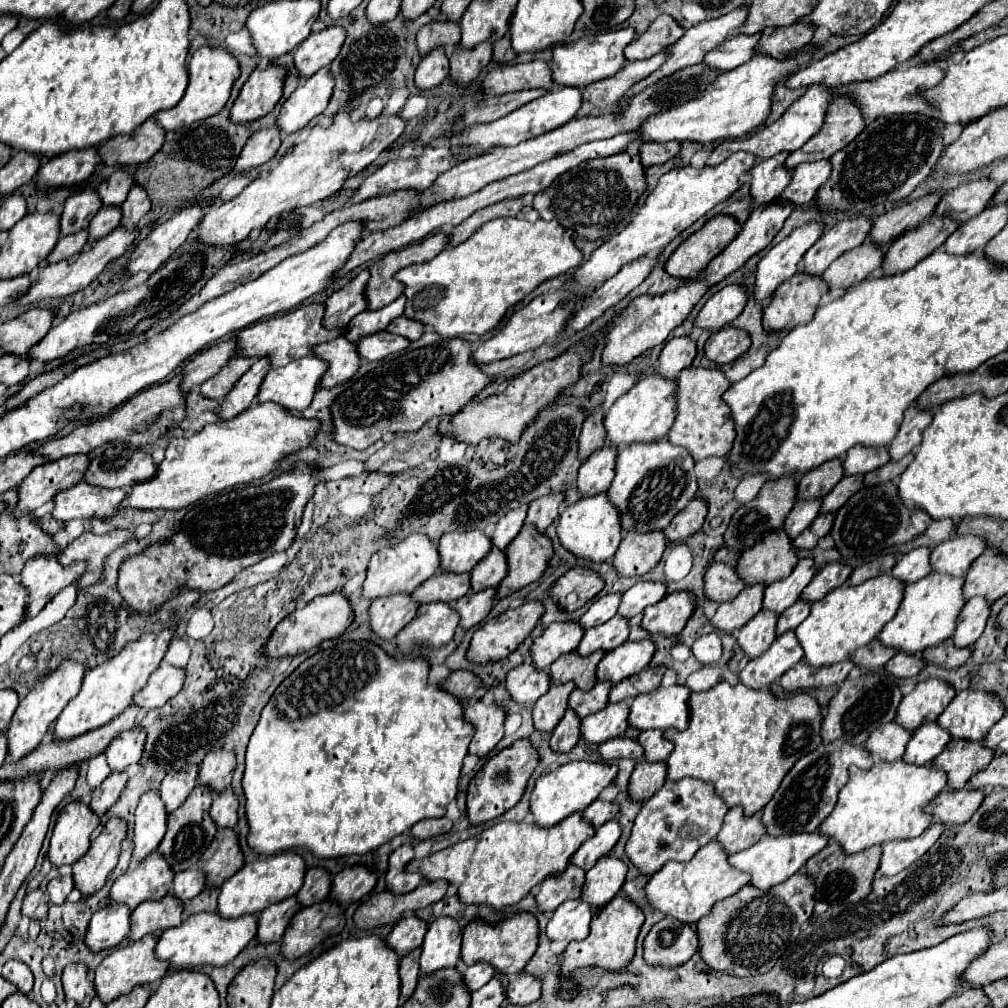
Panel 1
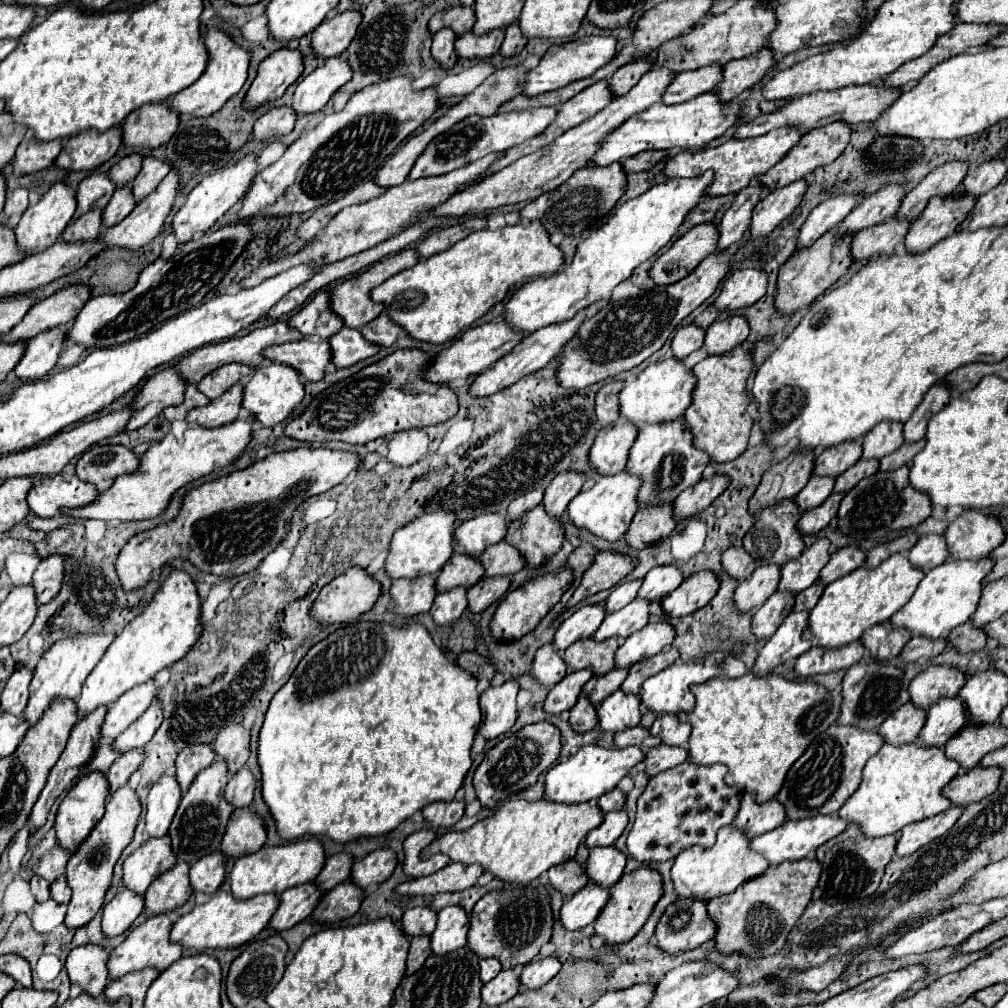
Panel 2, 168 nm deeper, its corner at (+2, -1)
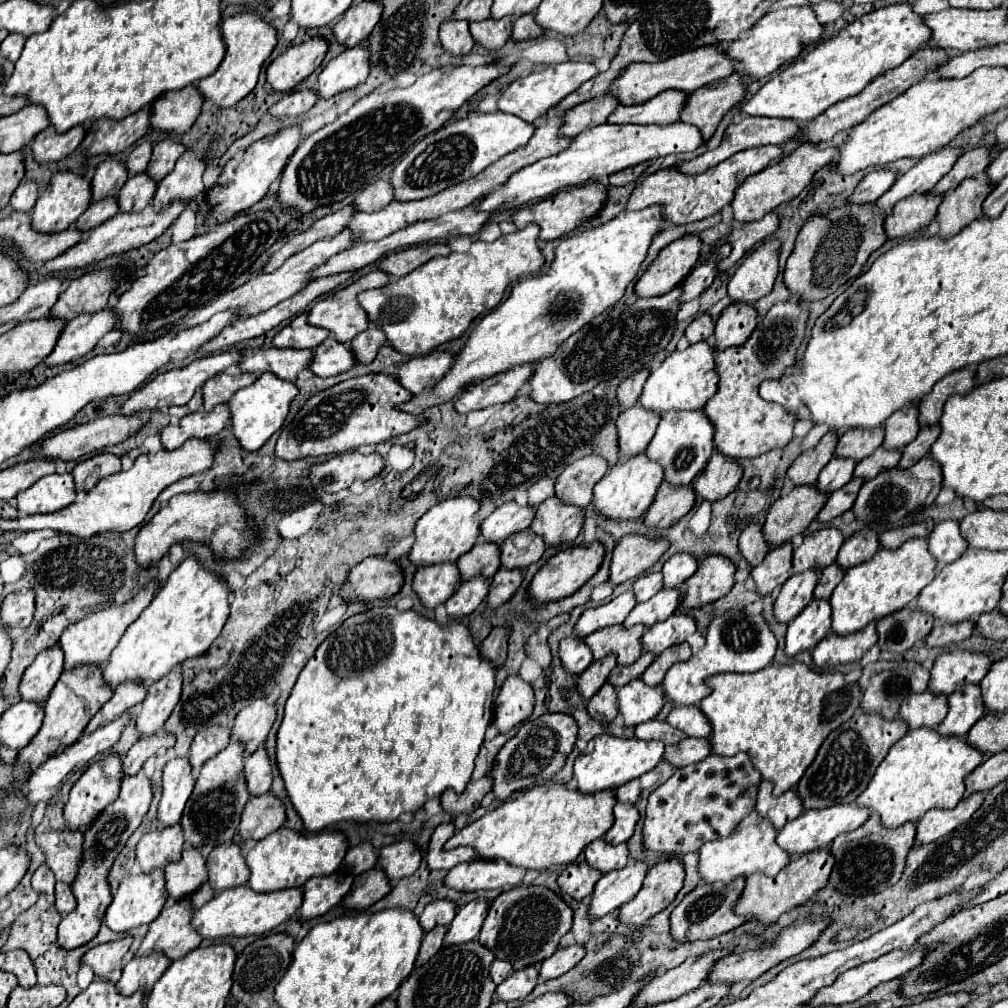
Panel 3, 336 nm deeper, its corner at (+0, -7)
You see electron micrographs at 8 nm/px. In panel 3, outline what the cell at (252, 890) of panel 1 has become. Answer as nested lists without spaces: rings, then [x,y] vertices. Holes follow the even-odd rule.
[[[280,828],[256,842],[248,854],[246,864],[250,868],[248,886],[276,886],[276,888],[252,888],[254,892],[276,892],[286,888],[302,888],[314,876],[332,874],[344,854],[346,854],[346,838],[340,832],[320,832],[320,834],[298,834],[288,828]]]

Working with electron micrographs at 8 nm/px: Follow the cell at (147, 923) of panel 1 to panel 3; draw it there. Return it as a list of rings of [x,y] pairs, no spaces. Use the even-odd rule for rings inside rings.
[[[186,846],[180,862],[172,862],[164,868],[164,876],[168,896],[174,900],[186,898],[206,882],[208,878],[206,860],[202,858],[200,850],[192,850],[190,846]]]

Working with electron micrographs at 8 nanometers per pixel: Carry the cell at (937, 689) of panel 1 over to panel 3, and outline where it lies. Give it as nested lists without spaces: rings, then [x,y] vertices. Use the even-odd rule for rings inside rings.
[[[954,650],[940,654],[930,670],[928,690],[932,694],[948,696],[962,686],[978,684],[990,670],[990,660],[984,654]]]

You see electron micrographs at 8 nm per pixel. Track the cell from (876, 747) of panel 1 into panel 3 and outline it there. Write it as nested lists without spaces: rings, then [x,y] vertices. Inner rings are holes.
[[[928,690],[924,694],[914,694],[908,696],[906,702],[900,706],[900,720],[908,724],[908,730],[916,728],[936,728],[942,720],[944,714],[948,712],[946,708],[946,696],[936,698]]]

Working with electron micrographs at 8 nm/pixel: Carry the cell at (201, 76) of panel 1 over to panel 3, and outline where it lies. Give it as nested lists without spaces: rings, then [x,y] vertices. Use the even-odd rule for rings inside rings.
[[[236,14],[232,18],[222,20],[222,40],[226,44],[226,56],[212,76],[198,82],[198,92],[204,100],[216,104],[218,108],[230,108],[244,96],[248,96],[256,86],[260,68],[276,46],[276,30],[260,16]]]

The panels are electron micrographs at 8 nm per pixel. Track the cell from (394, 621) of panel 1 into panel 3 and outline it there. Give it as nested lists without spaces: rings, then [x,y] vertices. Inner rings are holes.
[[[446,562],[418,570],[412,580],[412,590],[418,594],[424,608],[434,610],[438,604],[444,604],[452,596],[458,582],[460,574],[456,564]]]

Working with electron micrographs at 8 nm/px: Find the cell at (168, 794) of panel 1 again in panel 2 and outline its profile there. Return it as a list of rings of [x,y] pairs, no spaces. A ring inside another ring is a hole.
[[[190,744],[190,748],[184,748],[176,758],[176,778],[182,790],[186,790],[194,776],[210,766],[216,758],[216,752],[210,744]]]

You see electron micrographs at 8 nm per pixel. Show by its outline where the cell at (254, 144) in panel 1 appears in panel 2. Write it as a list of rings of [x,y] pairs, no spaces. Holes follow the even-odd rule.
[[[292,106],[270,108],[254,124],[254,138],[264,140],[264,138],[272,138],[272,136],[290,134],[294,128],[294,122],[296,122],[296,112]]]

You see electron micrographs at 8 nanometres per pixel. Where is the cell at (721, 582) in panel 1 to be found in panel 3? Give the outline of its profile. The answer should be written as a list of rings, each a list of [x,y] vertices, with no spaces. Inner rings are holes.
[[[750,524],[750,526],[746,526],[746,530],[740,534],[738,550],[740,550],[742,558],[746,558],[752,568],[758,566],[758,564],[764,560],[768,548],[766,548],[766,544],[764,544],[762,526],[760,526],[760,524]]]

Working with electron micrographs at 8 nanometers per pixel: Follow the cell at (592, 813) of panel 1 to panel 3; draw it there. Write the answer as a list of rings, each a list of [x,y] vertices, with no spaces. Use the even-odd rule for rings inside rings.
[[[626,782],[624,786],[620,786],[620,790],[616,790],[616,800],[618,802],[626,802],[626,804],[634,804],[640,796],[640,784],[636,782]]]

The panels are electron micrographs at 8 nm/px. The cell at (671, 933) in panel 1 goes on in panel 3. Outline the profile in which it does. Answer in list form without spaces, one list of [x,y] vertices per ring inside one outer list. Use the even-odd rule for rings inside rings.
[[[738,878],[736,882],[724,886],[720,882],[720,886],[696,886],[690,894],[684,896],[684,900],[672,910],[670,916],[670,936],[676,942],[696,942],[696,940],[708,940],[708,938],[716,938],[724,932],[730,932],[734,928],[738,928],[744,918],[736,916],[732,912],[732,906],[736,902],[736,896],[740,896],[742,888],[744,888],[744,880],[746,878]]]

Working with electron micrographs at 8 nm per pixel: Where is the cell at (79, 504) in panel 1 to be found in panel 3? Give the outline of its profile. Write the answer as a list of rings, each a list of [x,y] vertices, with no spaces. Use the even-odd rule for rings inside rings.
[[[50,474],[16,496],[20,516],[48,514],[76,502],[76,486],[72,474]]]

